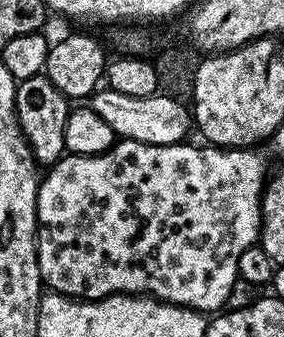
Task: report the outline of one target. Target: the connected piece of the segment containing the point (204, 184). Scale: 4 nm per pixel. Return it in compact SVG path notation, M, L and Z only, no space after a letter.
M127 138L115 141L102 154L71 154L58 159L45 171L38 184L38 263L43 287L66 298L76 298L94 302L98 298L107 298L113 294L137 294L147 298L157 298L173 306L186 306L189 310L218 312L227 305L234 286L226 282L218 290L218 278L238 278L238 257L249 246L259 241L262 229L262 191L267 181L266 162L254 148L205 148L197 150L191 144L176 146L153 146Z

